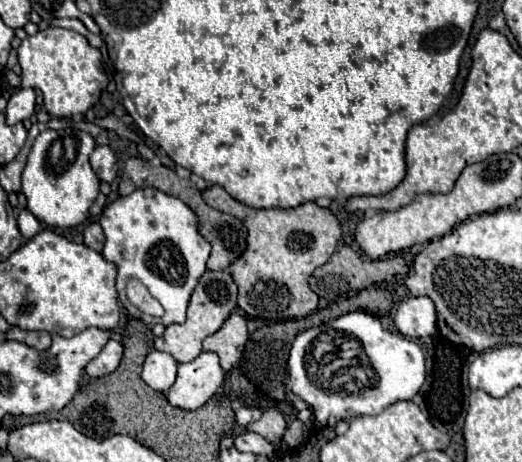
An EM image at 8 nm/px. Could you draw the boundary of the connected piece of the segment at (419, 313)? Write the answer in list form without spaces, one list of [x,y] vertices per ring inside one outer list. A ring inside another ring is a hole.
[[[429,297],[405,299],[395,315],[395,327],[405,337],[431,337],[437,333],[437,311]]]

